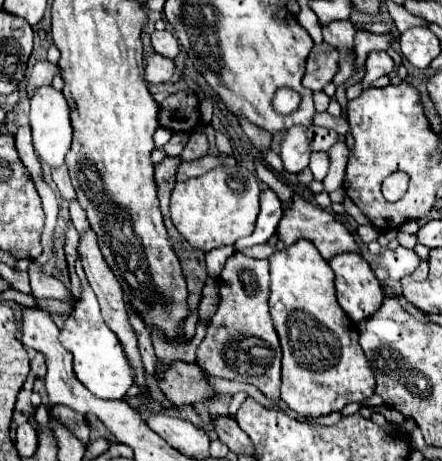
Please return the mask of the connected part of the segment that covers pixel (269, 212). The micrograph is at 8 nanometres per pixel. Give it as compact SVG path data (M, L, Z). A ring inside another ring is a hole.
M265 189L261 191L259 195L261 199L261 211L259 211L259 217L257 217L257 225L255 225L255 231L243 239L239 239L235 243L235 251L243 251L247 247L253 247L257 243L267 243L269 237L275 233L277 225L279 225L279 219L283 217L283 209L281 209L281 201L279 197L275 195L275 191L271 189Z

